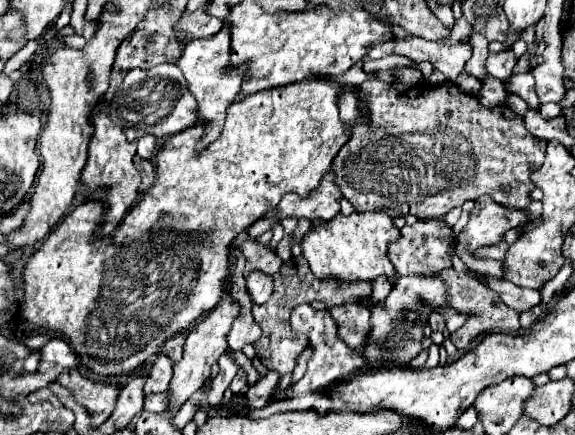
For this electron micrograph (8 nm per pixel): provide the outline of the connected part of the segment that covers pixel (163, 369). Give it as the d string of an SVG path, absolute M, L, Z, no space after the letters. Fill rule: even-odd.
M156 355L146 385L144 385L144 395L152 395L152 393L164 393L168 391L170 385L170 377L172 377L172 361L166 355Z

